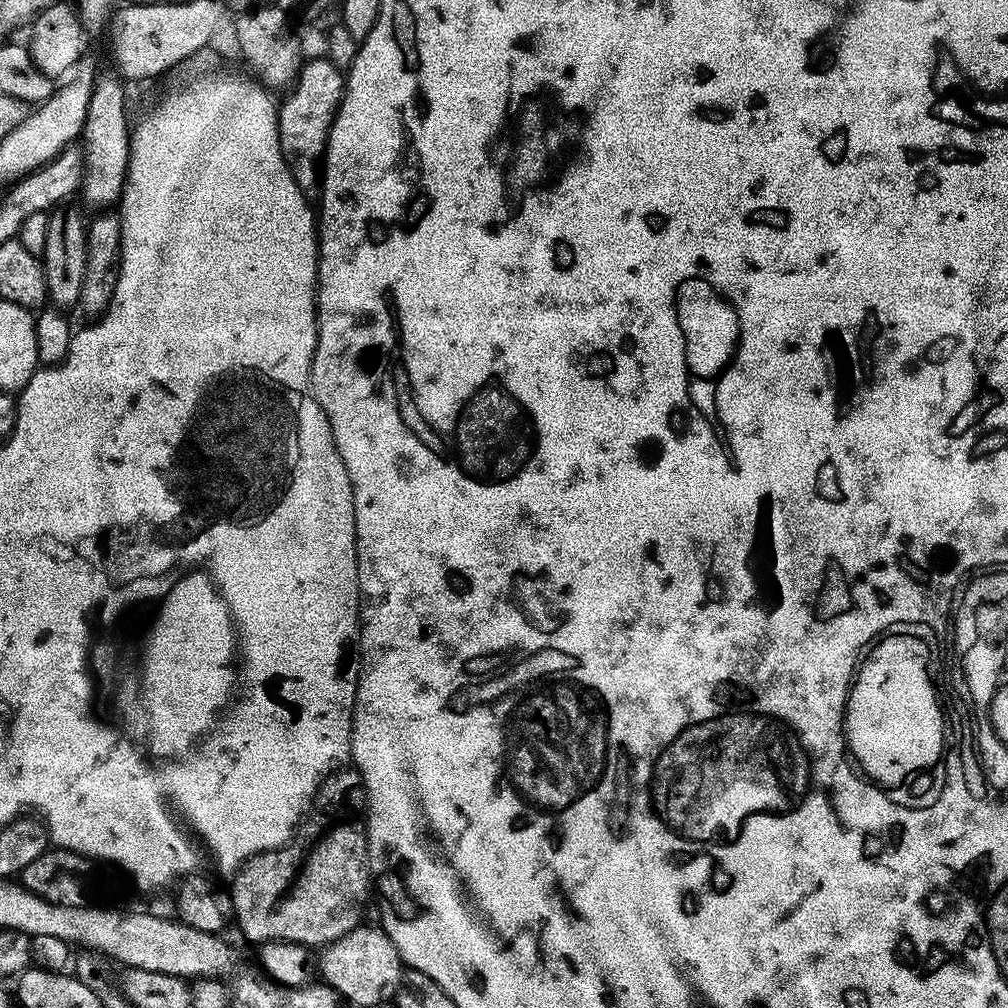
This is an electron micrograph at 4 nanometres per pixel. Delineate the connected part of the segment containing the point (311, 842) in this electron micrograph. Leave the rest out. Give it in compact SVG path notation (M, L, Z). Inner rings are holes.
M344 766L324 777L315 801L296 835L274 852L252 856L231 877L232 915L234 924L245 935L247 943L259 946L273 938L292 941L316 950L340 940L347 932L361 927L364 903L368 900L368 792L355 767Z

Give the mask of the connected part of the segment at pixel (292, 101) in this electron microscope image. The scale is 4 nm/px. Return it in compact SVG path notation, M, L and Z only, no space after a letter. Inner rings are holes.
M321 58L303 65L288 98L279 105L276 121L280 135L280 149L286 158L288 168L294 174L298 186L306 194L312 194L320 187L322 179L321 160L328 149L328 135L336 117L336 111L344 97L346 76L331 60Z

